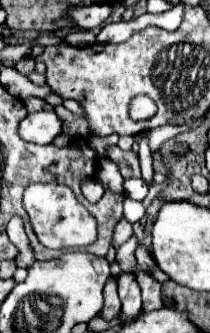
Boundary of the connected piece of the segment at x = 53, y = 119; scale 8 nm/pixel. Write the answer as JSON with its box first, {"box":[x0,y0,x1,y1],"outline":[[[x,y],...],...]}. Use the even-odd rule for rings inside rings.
{"box":[18,111,62,145],"outline":[[[38,111],[26,115],[18,125],[18,135],[28,143],[46,145],[52,143],[56,135],[60,135],[62,121],[56,117],[54,111]]]}

